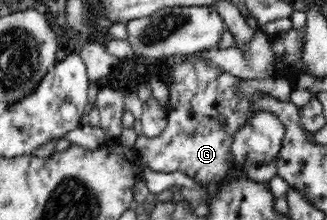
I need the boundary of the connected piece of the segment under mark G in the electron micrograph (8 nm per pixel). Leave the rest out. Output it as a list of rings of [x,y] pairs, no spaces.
[[[194,57],[189,58],[185,64],[177,64],[175,68],[162,68],[163,59],[160,60],[159,71],[166,74],[168,78],[169,100],[167,114],[167,128],[155,138],[147,138],[143,134],[138,134],[134,144],[135,153],[139,156],[139,161],[147,164],[153,172],[182,172],[189,178],[194,179],[198,186],[207,187],[215,181],[222,179],[228,171],[228,166],[233,163],[230,152],[230,144],[233,135],[243,125],[247,124],[250,116],[256,113],[255,108],[250,108],[250,102],[259,94],[252,98],[239,98],[234,93],[234,82],[237,76],[231,76],[226,72],[221,72],[213,65],[204,64],[202,58],[197,58],[197,62],[192,62]]]

